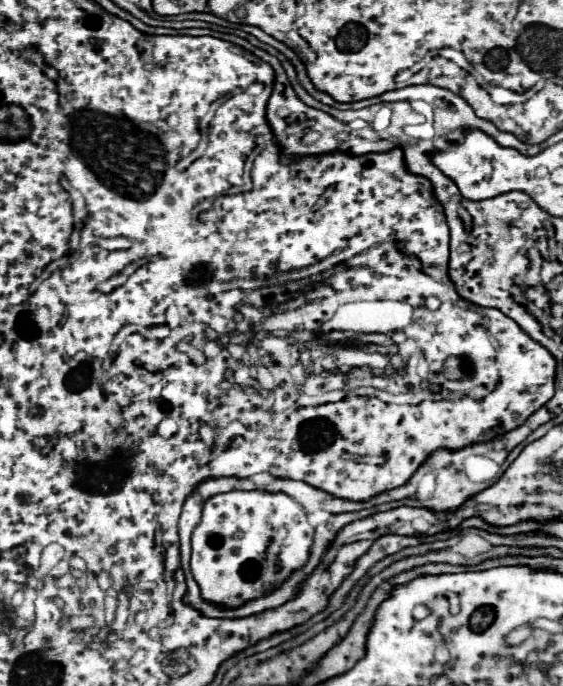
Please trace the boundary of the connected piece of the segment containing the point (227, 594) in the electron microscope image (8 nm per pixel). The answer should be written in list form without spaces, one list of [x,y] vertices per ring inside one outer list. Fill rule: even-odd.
[[[227,492],[213,496],[203,506],[203,518],[193,532],[193,552],[191,552],[191,572],[199,584],[201,598],[225,610],[235,610],[261,594],[271,592],[283,584],[293,570],[303,568],[309,560],[309,550],[313,546],[313,526],[299,504],[287,494],[269,492]],[[285,528],[287,542],[281,550],[281,564],[277,580],[265,580],[267,574],[267,546],[275,530]],[[235,532],[243,536],[233,538]]]

